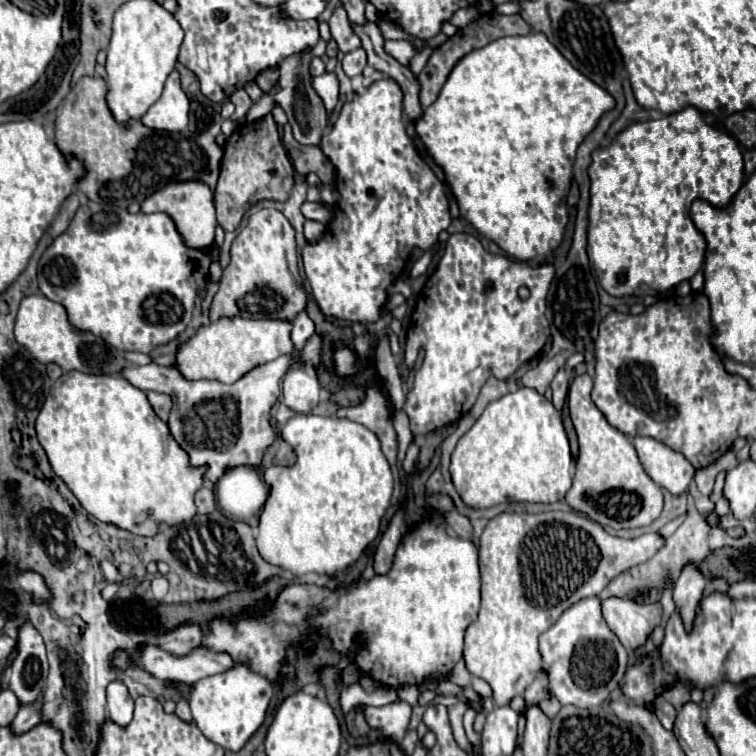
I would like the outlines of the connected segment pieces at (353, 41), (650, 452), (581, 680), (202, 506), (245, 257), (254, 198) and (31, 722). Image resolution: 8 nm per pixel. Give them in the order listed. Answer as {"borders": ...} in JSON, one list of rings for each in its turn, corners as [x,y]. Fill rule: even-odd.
{"borders":[[[[338,3],[338,7],[334,9],[332,17],[330,17],[330,31],[332,31],[332,37],[336,39],[338,43],[338,49],[342,53],[348,53],[356,47],[360,47],[360,37],[356,37],[352,25],[350,25],[350,19],[346,15],[346,9],[342,3]]],[[[634,437],[632,443],[638,451],[644,471],[654,483],[668,489],[672,495],[686,493],[696,469],[682,453],[666,447],[652,437]]],[[[586,597],[584,601],[568,607],[562,617],[540,635],[540,653],[544,669],[550,673],[552,693],[562,705],[576,705],[582,709],[604,703],[608,695],[618,689],[628,663],[624,645],[602,619],[598,597]]],[[[202,487],[202,489],[196,493],[196,507],[198,507],[198,513],[212,513],[212,511],[216,509],[214,491],[208,489],[208,487]]],[[[260,209],[250,215],[248,225],[238,233],[232,243],[232,259],[226,271],[222,273],[220,289],[212,301],[210,319],[218,321],[222,317],[244,317],[244,319],[288,319],[294,317],[306,307],[306,291],[303,278],[299,274],[295,231],[288,219],[278,209]]],[[[268,113],[260,121],[244,123],[236,127],[234,133],[226,139],[222,169],[220,169],[216,189],[214,189],[216,215],[222,229],[236,231],[244,213],[262,199],[286,201],[294,185],[292,173],[294,173],[294,167],[288,159],[288,153],[284,149],[284,143],[282,143],[282,137],[278,133],[278,125],[272,113]]],[[[42,699],[24,705],[12,721],[12,731],[14,733],[24,733],[24,731],[32,729],[36,723],[40,723],[40,719],[42,719],[40,709],[42,709]]]]}

